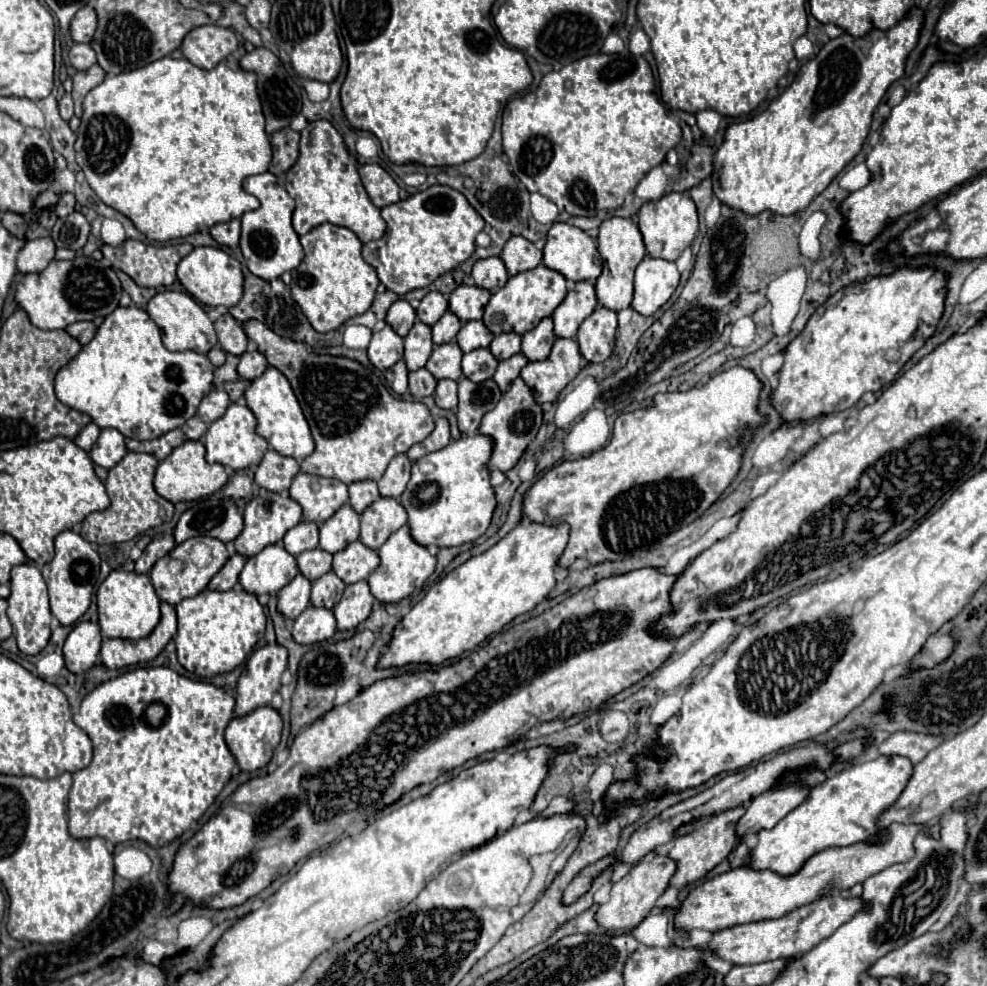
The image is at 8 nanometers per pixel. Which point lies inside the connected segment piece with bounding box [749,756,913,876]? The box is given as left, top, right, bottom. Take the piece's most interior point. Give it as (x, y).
(842, 811)

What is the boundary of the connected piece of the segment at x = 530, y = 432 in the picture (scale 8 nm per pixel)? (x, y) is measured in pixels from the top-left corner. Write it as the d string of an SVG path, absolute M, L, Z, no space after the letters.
M517 378L513 386L503 394L499 404L481 420L479 434L491 436L495 442L493 456L489 460L489 470L507 472L509 468L513 468L521 458L521 454L525 452L525 448L529 446L529 442L537 436L541 422L543 422L541 404L537 404L537 400L533 398L533 390L529 390L529 386L521 378Z

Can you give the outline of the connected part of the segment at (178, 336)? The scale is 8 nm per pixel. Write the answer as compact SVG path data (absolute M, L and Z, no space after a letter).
M159 292L147 304L147 314L159 326L167 350L193 350L207 354L217 344L217 334L207 312L187 292Z

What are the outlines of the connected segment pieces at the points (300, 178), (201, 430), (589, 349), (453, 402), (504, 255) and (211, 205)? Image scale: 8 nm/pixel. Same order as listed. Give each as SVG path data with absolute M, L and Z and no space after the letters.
M317 120L301 132L301 150L293 168L287 172L285 188L295 200L293 228L297 234L307 234L319 224L337 224L353 230L361 242L377 240L385 234L385 220L375 208L361 184L353 156L347 152L341 134L327 122Z
M193 416L193 418L189 418L189 420L181 426L181 430L185 430L185 434L187 434L187 438L189 438L189 440L199 440L199 438L205 434L207 424L205 424L205 422L201 422L201 418Z
M599 306L581 326L577 334L579 350L587 362L603 362L611 356L617 332L617 312Z
M439 380L435 394L433 394L435 402L439 408L445 410L455 410L457 408L457 382L455 380Z
M513 236L505 244L505 248L501 252L501 260L505 262L509 274L515 276L519 272L539 266L543 260L543 252L539 248L535 248L535 244L529 242L527 238Z
M165 56L161 60L155 60L143 68L131 70L131 72L123 72L117 76L109 76L105 78L99 86L95 86L83 102L83 118L81 118L81 126L77 130L77 142L75 142L75 152L77 152L77 164L81 166L89 186L93 188L93 192L111 208L119 210L121 214L125 214L139 232L143 232L149 240L155 242L167 242L167 240L175 240L175 238L185 238L189 234L195 234L199 230L211 228L213 224L219 222L229 222L233 218L241 218L241 214L257 210L259 200L251 194L247 194L241 188L241 182L251 176L251 174L261 174L269 170L273 152L271 152L271 142L269 142L269 134L265 132L265 116L261 110L261 102L257 96L257 84L255 84L257 76L253 72L245 72L241 70L239 62L229 56L225 60L221 60L213 70L203 70L193 66L189 60L179 58L173 60L171 56Z

